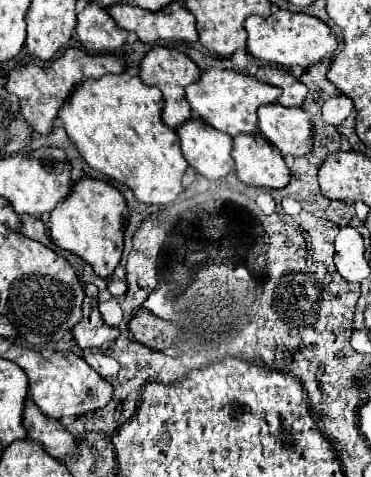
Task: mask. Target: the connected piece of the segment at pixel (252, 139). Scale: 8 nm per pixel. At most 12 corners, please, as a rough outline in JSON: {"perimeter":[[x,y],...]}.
{"perimeter":[[259,133],[233,137],[237,179],[283,189],[281,153]]}

